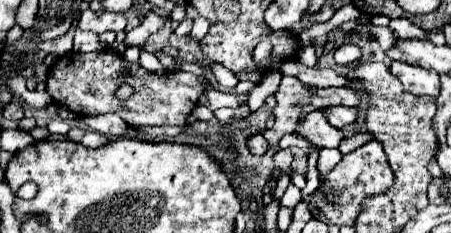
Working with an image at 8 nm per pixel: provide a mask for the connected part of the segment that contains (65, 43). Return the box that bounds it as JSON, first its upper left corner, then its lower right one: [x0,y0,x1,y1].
[39,21,77,56]

